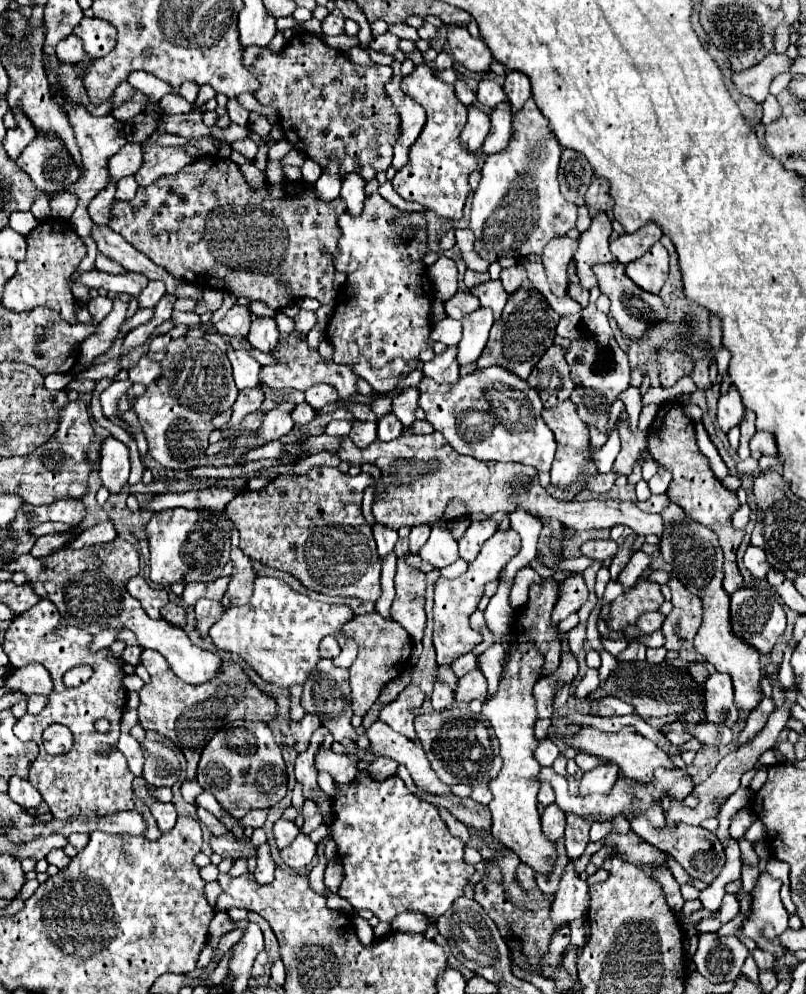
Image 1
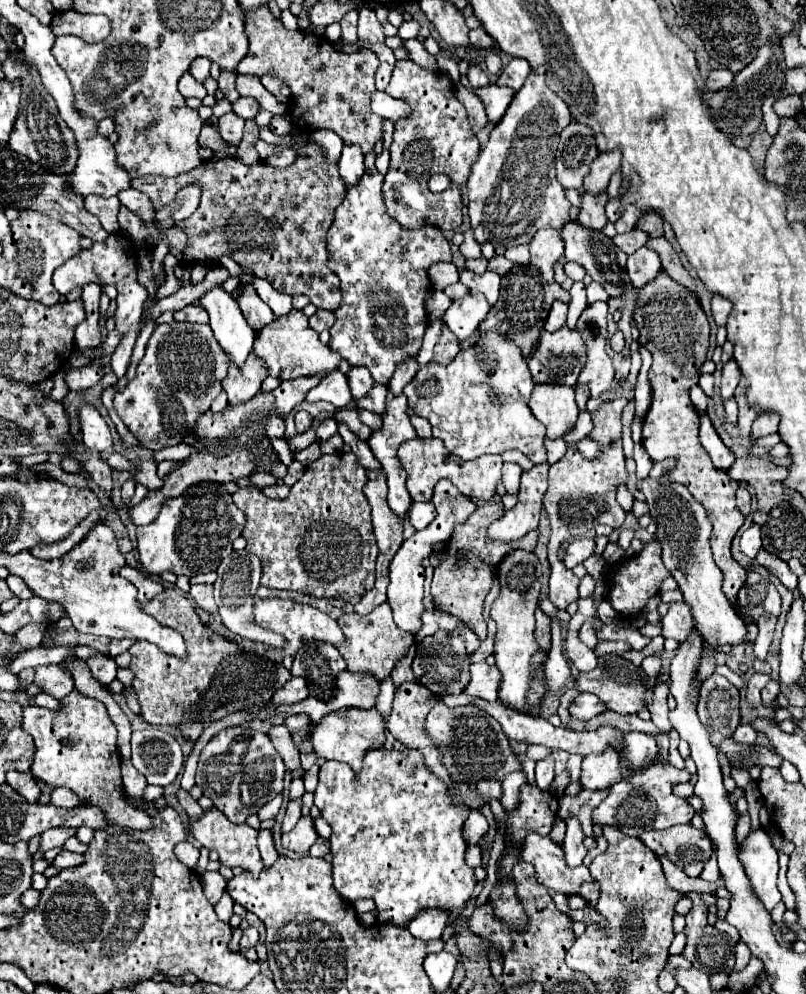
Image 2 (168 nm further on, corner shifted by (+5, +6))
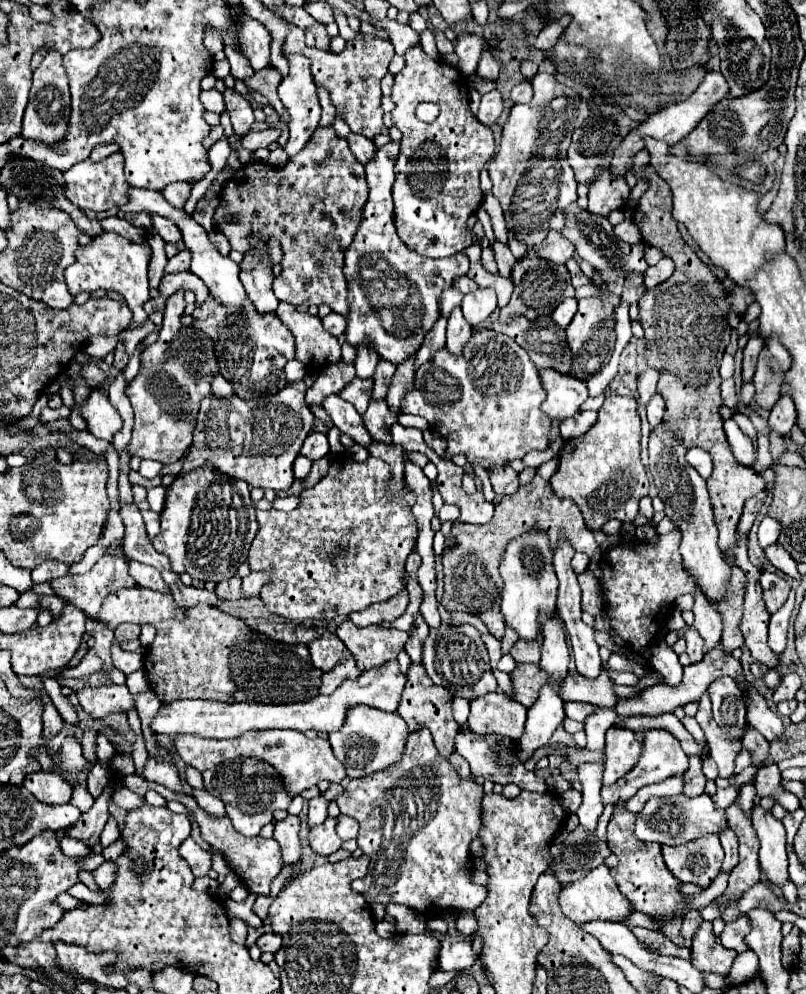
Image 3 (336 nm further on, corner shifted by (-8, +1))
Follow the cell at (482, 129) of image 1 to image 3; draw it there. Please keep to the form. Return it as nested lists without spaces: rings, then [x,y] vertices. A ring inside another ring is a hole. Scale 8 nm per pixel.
[[[493,90],[493,92],[489,92],[489,94],[485,94],[481,98],[477,118],[479,118],[481,124],[491,126],[491,124],[497,122],[497,118],[501,116],[501,112],[503,112],[503,96],[499,94],[499,90]]]

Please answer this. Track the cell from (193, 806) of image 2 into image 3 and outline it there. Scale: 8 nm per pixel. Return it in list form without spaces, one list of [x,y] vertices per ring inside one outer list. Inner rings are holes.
[[[149,756],[147,762],[145,762],[145,766],[143,766],[143,776],[147,780],[151,780],[151,782],[157,782],[157,784],[167,786],[169,790],[183,792],[179,774],[177,774],[175,766],[171,766],[167,760],[155,760],[155,758]]]

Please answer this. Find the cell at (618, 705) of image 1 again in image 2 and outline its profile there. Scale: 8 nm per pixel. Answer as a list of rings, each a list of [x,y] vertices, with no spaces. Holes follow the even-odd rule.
[[[580,693],[572,703],[570,703],[570,715],[574,715],[576,719],[580,721],[588,721],[600,713],[606,711],[606,705],[596,697],[596,695],[590,695],[590,693]]]

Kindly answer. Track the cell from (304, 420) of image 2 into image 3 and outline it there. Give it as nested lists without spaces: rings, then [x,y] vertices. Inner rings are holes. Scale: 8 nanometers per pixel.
[[[311,432],[307,436],[307,440],[305,440],[305,444],[303,444],[303,448],[301,448],[299,454],[305,456],[305,458],[309,458],[309,460],[313,460],[313,462],[319,460],[319,458],[323,458],[323,456],[327,456],[329,454],[327,434],[323,434],[323,432]]]

